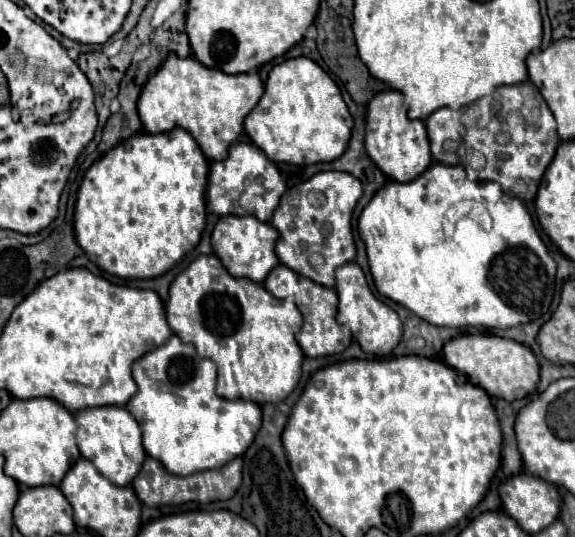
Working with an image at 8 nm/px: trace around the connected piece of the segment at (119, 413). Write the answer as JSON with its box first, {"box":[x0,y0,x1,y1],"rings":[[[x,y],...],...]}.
{"box":[74,405,146,485],"rings":[[[104,405],[82,409],[74,417],[78,423],[76,441],[82,457],[90,459],[94,467],[114,485],[130,485],[134,475],[138,473],[138,467],[142,465],[142,459],[146,457],[146,451],[142,447],[140,425],[130,415],[130,411],[118,405]]]}

